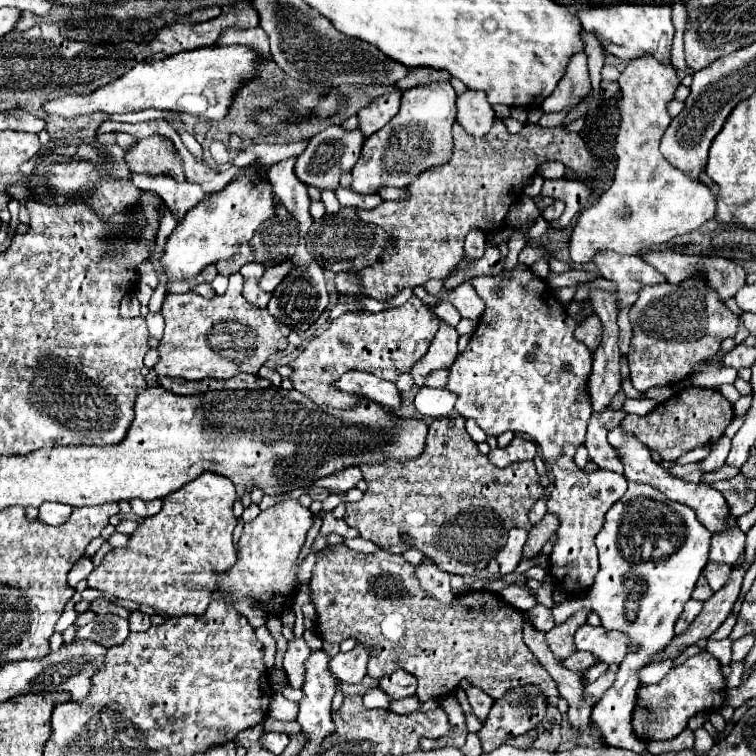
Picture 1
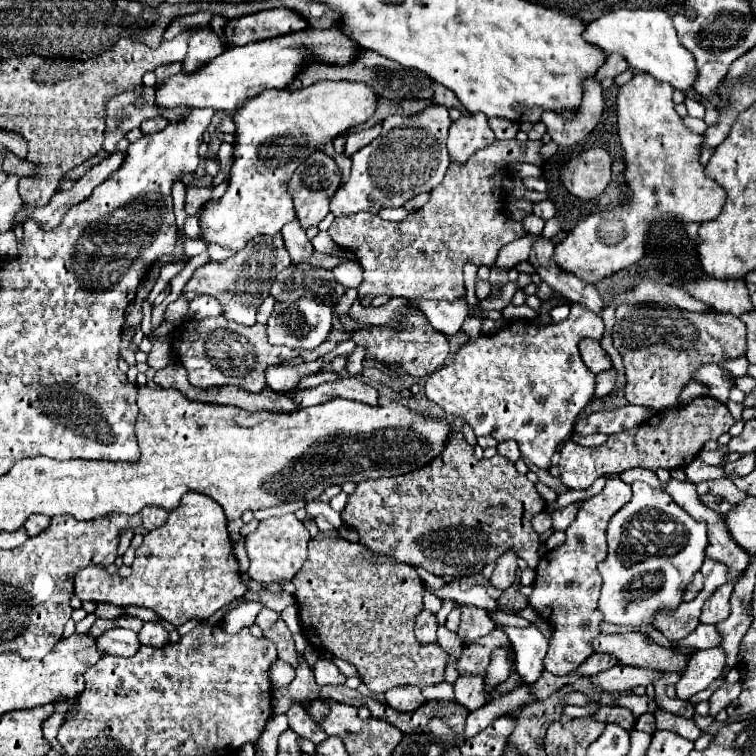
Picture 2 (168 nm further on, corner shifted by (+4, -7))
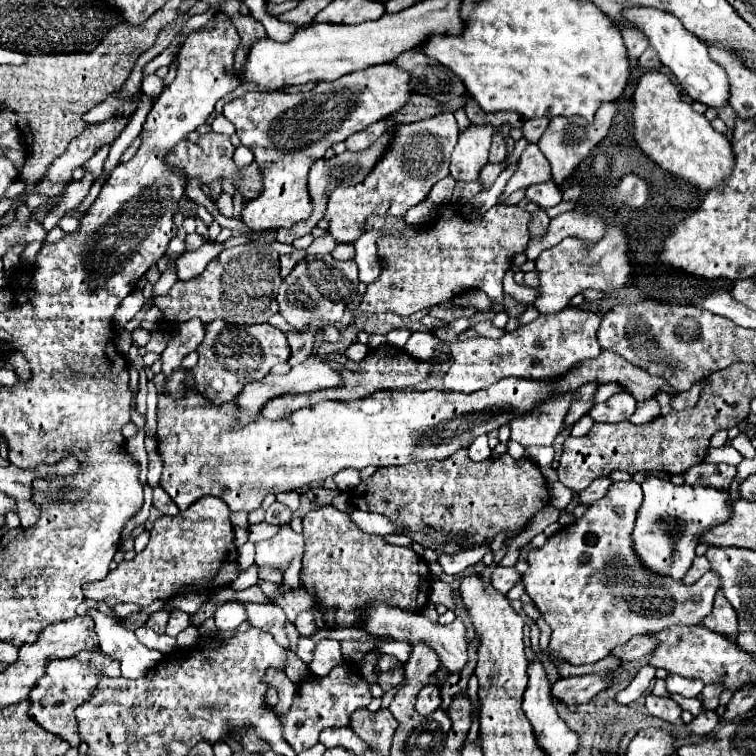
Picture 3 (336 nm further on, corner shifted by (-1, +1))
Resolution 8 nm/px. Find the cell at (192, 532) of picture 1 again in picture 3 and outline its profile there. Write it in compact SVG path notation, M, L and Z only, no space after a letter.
M211 495L195 501L193 505L189 505L185 511L179 511L179 515L175 517L161 517L153 523L151 527L151 537L147 547L135 555L133 561L123 561L119 563L119 567L115 571L109 571L109 575L101 581L93 581L83 585L83 593L87 599L93 601L105 601L109 607L121 601L127 603L137 603L141 607L151 605L153 601L161 599L171 599L177 595L189 595L189 593L209 593L211 589L221 589L231 585L239 573L239 553L237 553L237 545L235 545L235 535L233 535L233 525L229 521L231 511L227 509L227 505Z

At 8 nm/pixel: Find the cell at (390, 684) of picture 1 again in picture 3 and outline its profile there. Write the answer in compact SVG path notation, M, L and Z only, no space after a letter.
M425 685L419 695L417 695L417 703L415 703L415 709L421 713L421 715L429 715L433 713L435 709L439 709L441 705L441 695L439 695L439 687L437 685Z

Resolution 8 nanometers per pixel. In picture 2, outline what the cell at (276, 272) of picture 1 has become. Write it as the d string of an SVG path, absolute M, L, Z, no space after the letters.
M310 263L286 267L278 273L270 291L276 301L298 301L310 297L318 303L330 303L330 307L334 307L344 293L346 287L334 279L332 271L312 267Z

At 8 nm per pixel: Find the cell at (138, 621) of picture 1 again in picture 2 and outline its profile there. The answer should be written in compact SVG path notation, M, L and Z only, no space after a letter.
M144 623L138 637L140 637L142 645L150 645L150 647L164 647L170 643L168 641L170 633L160 623Z

